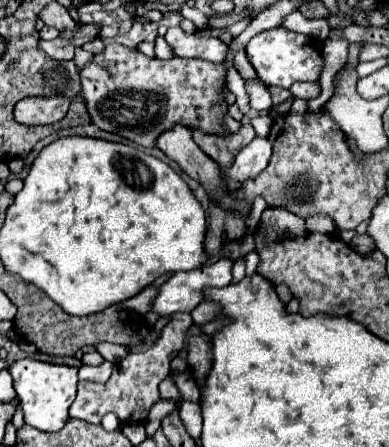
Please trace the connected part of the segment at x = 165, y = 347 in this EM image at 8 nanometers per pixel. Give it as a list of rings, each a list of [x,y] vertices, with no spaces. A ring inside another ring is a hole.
[[[173,313],[171,321],[163,327],[159,339],[149,347],[147,351],[141,353],[131,353],[127,359],[117,363],[113,369],[113,375],[105,383],[95,383],[95,381],[79,381],[79,391],[77,399],[73,401],[69,415],[87,423],[101,423],[101,419],[107,413],[115,413],[121,423],[133,423],[145,419],[149,413],[151,405],[159,399],[159,383],[169,375],[171,361],[179,351],[183,349],[185,333],[193,325],[189,313]]]

